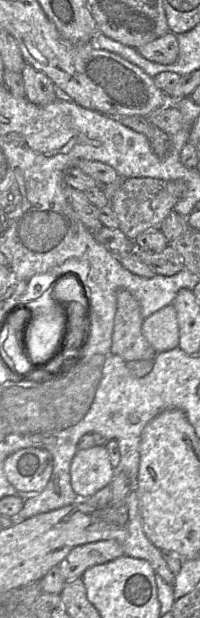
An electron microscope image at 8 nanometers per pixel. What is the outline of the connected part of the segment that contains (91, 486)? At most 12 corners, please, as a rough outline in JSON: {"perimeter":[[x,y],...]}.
{"perimeter":[[105,446],[78,450],[70,464],[72,489],[88,499],[115,472]]}

